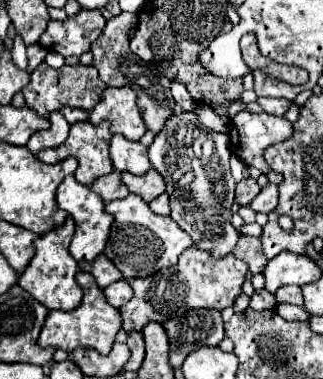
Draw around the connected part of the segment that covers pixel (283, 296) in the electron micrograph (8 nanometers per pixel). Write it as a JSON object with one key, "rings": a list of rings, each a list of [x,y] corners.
{"rings":[[[285,286],[283,290],[279,290],[275,294],[277,300],[285,300],[289,304],[295,304],[295,306],[301,306],[303,308],[303,294],[301,294],[301,286]]]}

